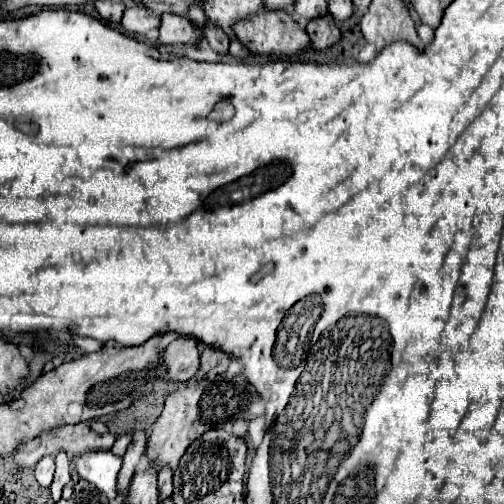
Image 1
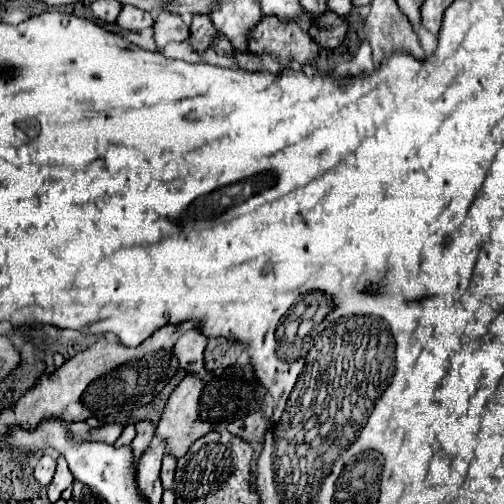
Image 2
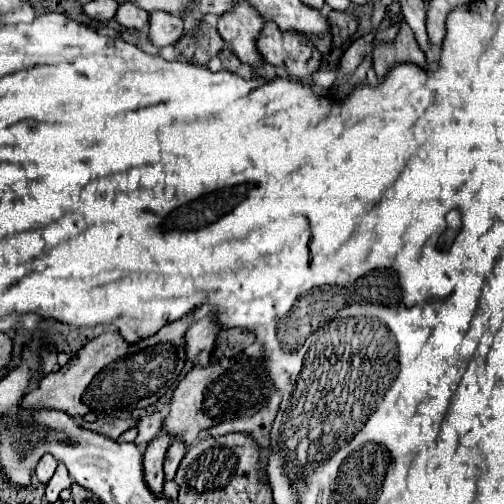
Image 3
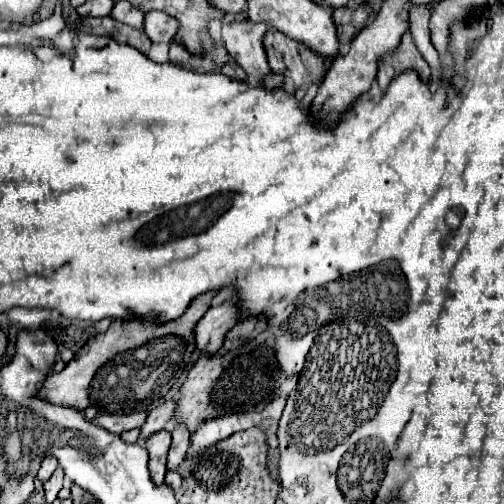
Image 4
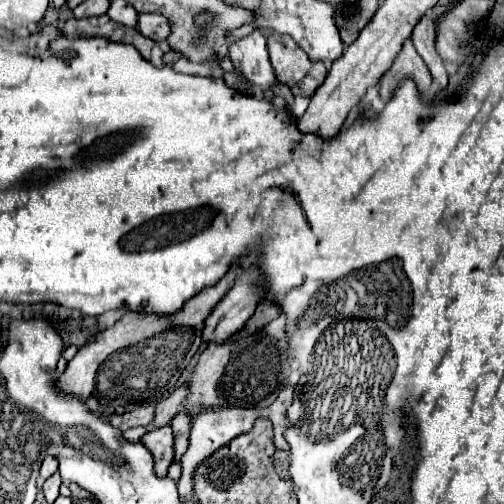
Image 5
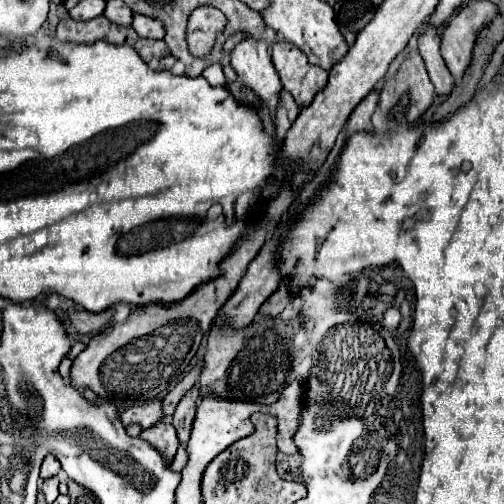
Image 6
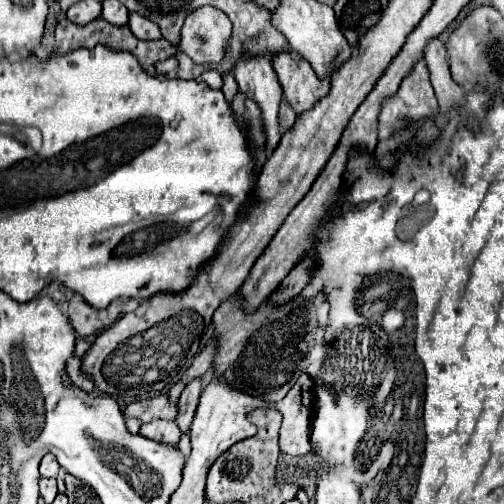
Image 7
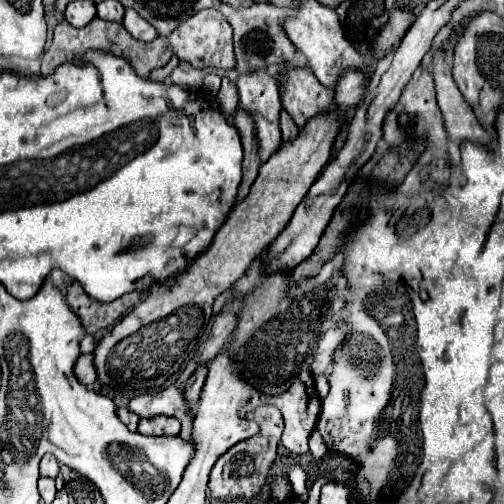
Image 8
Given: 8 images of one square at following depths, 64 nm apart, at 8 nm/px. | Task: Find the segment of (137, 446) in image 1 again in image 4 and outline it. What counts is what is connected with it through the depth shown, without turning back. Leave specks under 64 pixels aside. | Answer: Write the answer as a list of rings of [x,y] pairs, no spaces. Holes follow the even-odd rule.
[[[174,398],[174,400],[168,400],[168,402],[162,402],[158,408],[150,410],[148,420],[146,420],[146,424],[142,426],[140,438],[144,440],[144,438],[148,438],[150,434],[168,428],[170,422],[174,420],[174,412],[176,412],[176,398]]]

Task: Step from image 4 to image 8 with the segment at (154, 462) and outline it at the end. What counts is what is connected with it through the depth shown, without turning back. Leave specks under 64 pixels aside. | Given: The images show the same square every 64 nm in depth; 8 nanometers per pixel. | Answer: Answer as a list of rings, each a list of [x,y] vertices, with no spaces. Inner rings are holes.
[[[152,416],[152,418],[142,418],[138,424],[140,434],[148,436],[160,436],[160,434],[178,434],[180,432],[180,420],[174,416]]]

